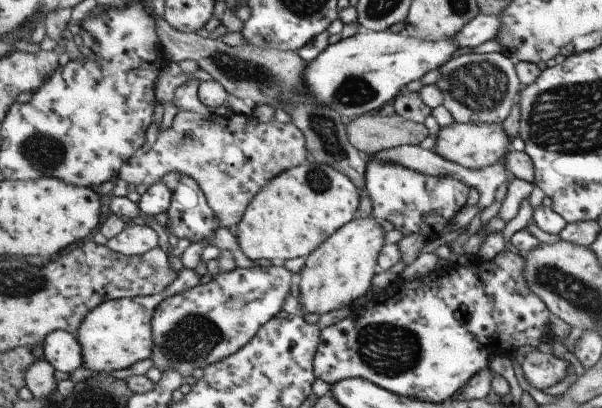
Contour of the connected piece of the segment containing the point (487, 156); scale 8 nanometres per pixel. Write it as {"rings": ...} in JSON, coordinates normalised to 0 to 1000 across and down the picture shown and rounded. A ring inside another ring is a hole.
{"rings":[[[756,294],[729,314],[723,363],[723,370],[736,387],[782,417],[807,414],[811,407],[832,397],[846,368],[849,368],[849,343],[837,316],[837,306],[794,306],[764,301]]]}

